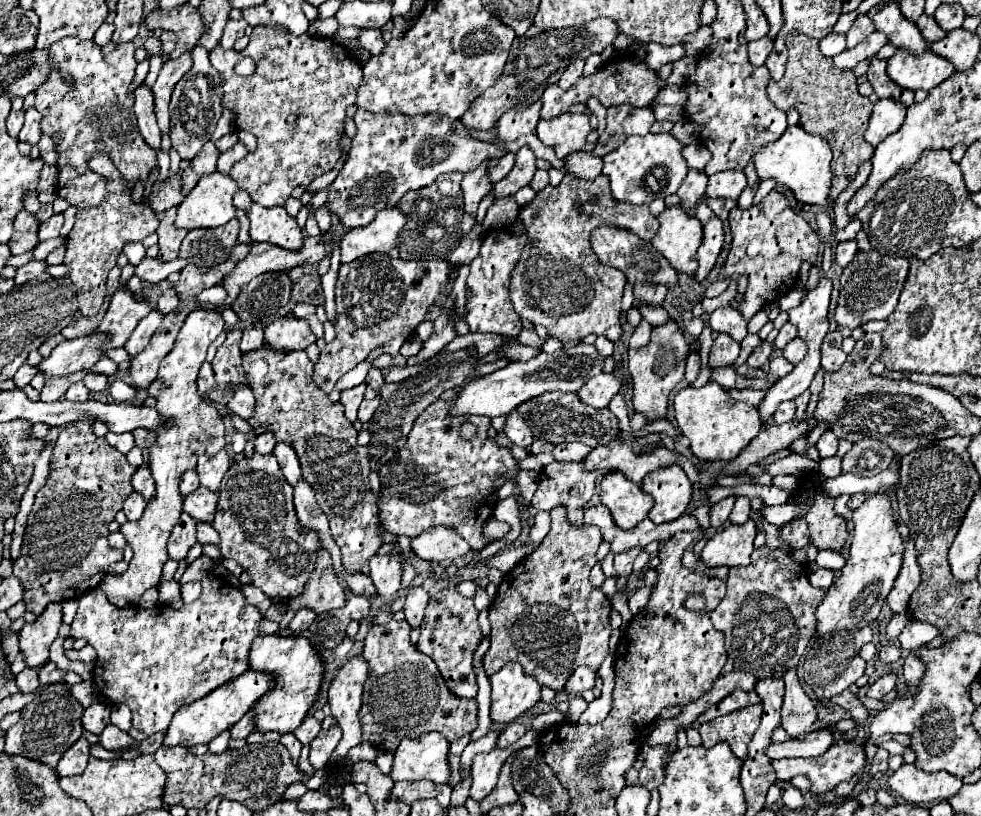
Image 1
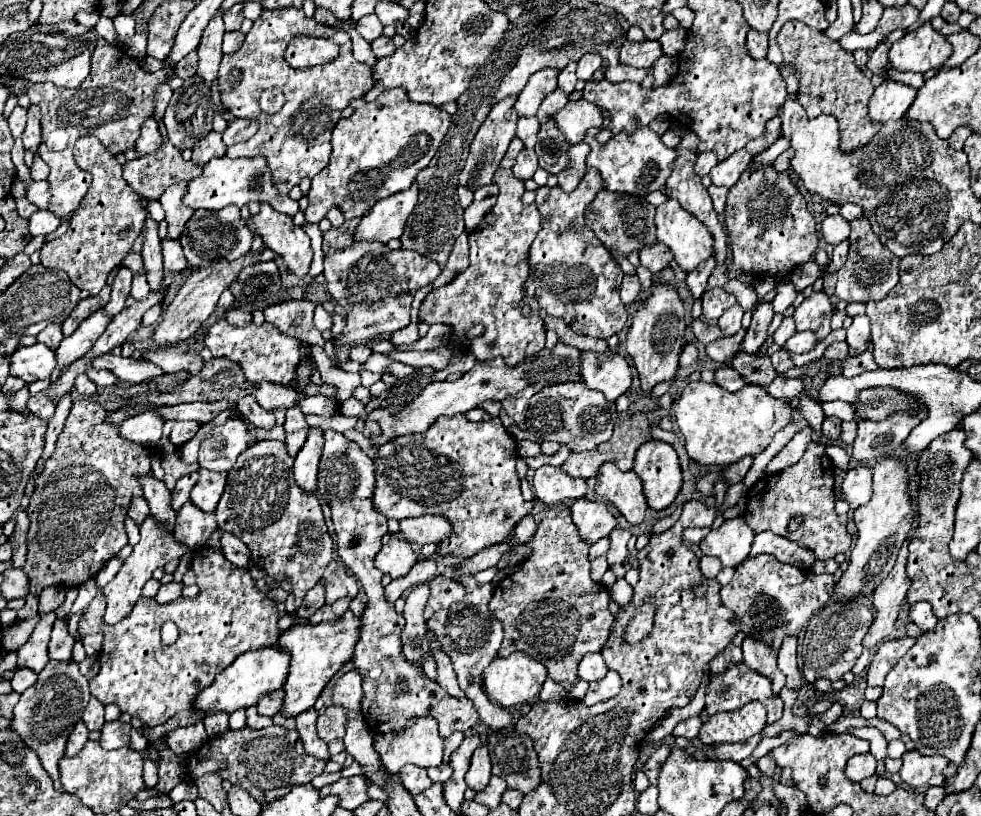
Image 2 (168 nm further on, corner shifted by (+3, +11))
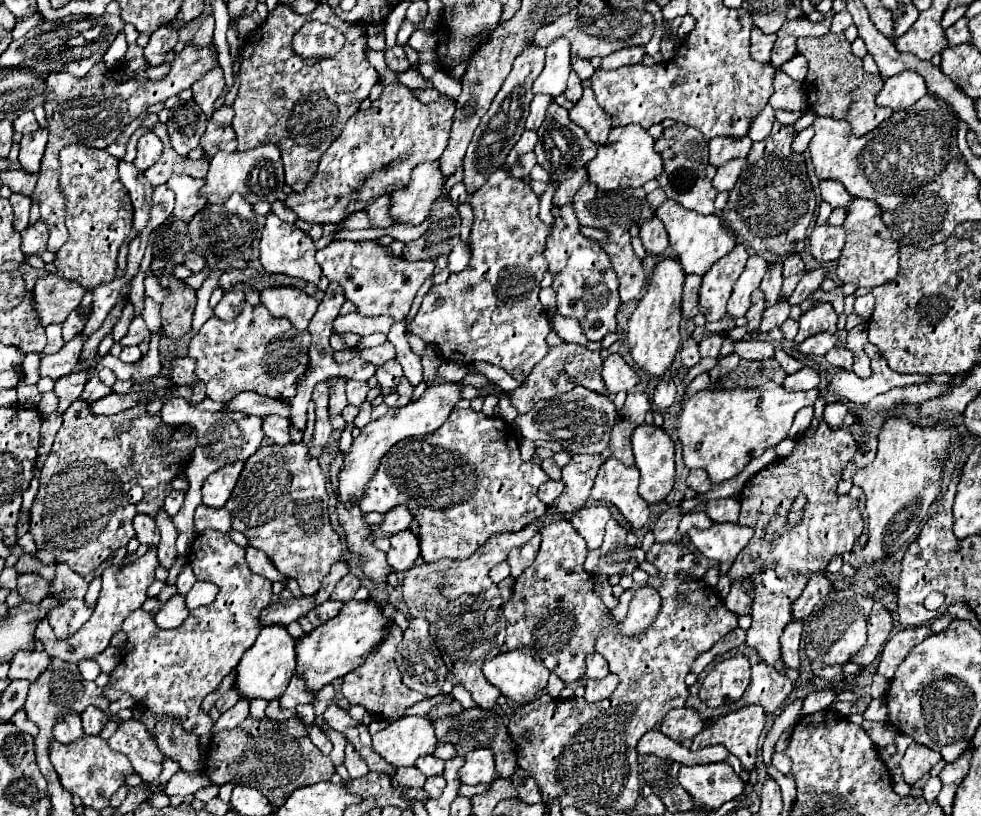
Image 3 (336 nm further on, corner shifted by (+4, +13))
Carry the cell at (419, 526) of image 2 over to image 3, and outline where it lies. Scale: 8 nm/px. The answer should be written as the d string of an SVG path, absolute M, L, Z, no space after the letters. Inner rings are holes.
M398 506L398 508L392 508L390 512L384 514L384 520L380 522L380 528L386 534L396 534L396 532L408 530L410 522L412 522L412 516L408 514L408 510L404 506Z

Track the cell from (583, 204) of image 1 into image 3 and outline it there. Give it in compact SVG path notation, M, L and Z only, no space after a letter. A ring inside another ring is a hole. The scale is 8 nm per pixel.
M572 202L558 206L558 210L560 214L554 218L552 232L544 248L548 272L554 276L552 288L556 292L556 308L558 314L566 318L576 318L580 322L582 334L588 340L600 342L608 332L616 332L616 310L620 306L618 278L602 246L580 232Z

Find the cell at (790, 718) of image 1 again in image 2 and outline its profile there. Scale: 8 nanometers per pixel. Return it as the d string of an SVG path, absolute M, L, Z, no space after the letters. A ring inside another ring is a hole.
M789 636L783 640L779 648L779 670L787 676L789 688L801 688L801 672L797 668L797 636Z

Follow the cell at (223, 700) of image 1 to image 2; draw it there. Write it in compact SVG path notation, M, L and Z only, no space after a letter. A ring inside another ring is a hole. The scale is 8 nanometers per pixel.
M271 646L271 648L261 648L261 650L253 650L247 654L241 654L231 666L227 666L223 672L217 674L215 682L205 688L199 696L197 696L197 706L203 712L217 712L217 710L225 710L225 712L235 712L239 708L249 708L249 706L257 706L257 702L261 700L261 696L281 690L285 680L289 674L289 654L283 648Z

